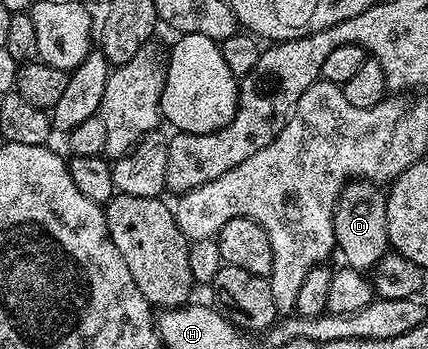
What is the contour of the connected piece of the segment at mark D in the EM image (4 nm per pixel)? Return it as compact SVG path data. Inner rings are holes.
M352 179L343 186L333 215L335 243L343 252L346 268L371 271L389 252L387 240L387 195L376 182Z

